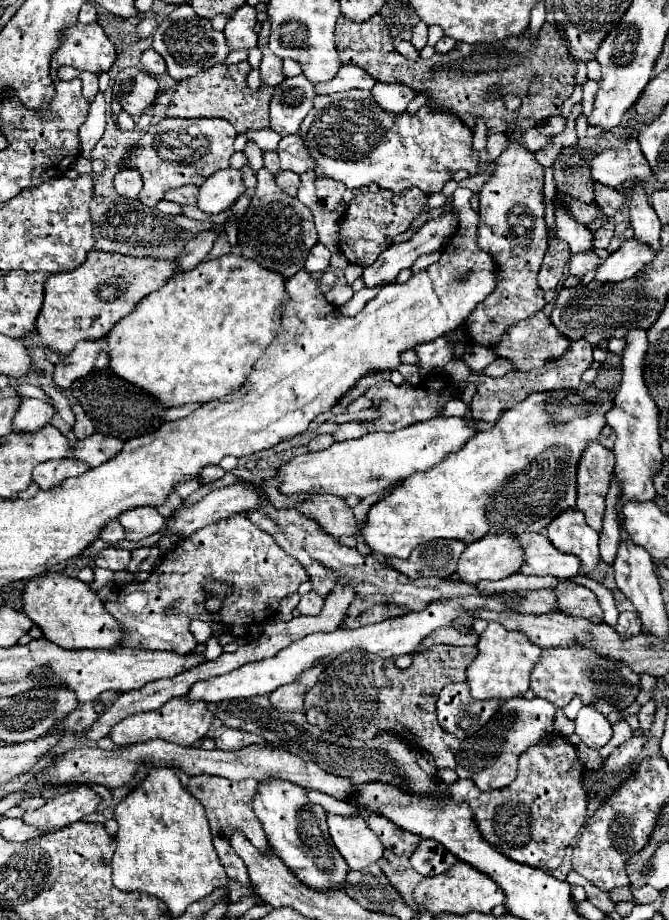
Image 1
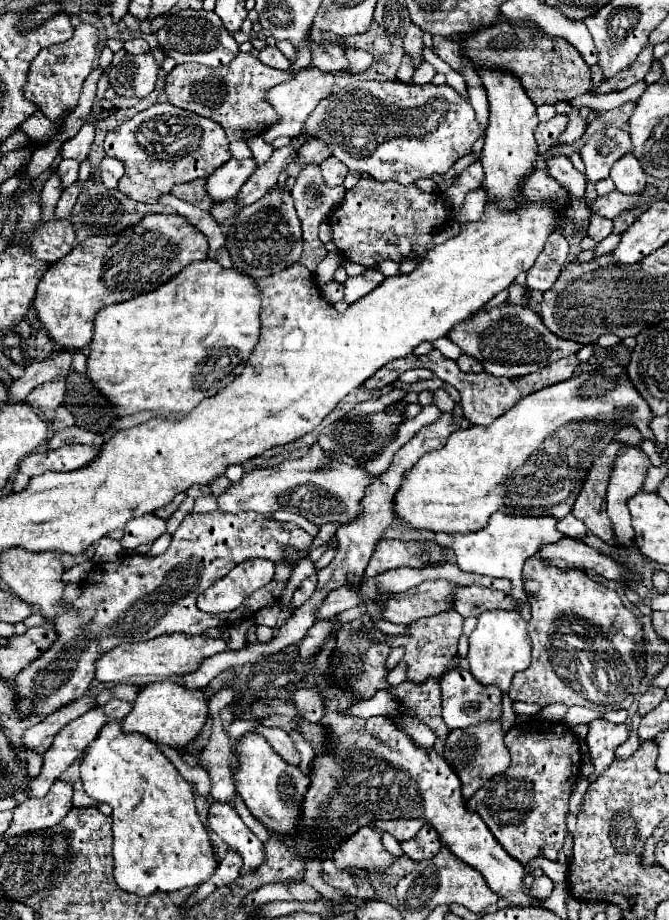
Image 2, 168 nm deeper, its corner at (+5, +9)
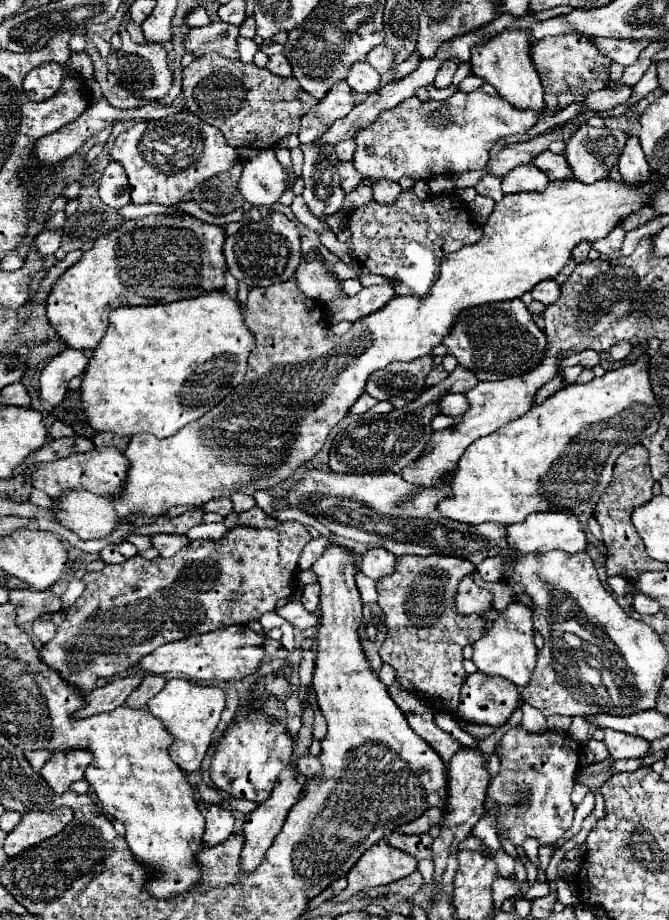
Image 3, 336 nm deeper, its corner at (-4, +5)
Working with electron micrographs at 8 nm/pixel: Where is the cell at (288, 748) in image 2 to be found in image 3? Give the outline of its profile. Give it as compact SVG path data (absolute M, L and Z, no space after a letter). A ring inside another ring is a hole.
M304 755L298 761L298 771L302 771L304 777L310 777L310 775L320 775L322 767L320 767L320 761L314 755Z

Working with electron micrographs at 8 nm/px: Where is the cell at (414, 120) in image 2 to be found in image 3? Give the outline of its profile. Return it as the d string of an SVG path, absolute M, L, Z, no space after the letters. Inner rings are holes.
M480 89L472 93L456 91L450 99L444 99L444 101L434 101L434 99L420 101L416 95L412 95L410 99L404 99L402 103L398 103L394 111L382 111L382 115L378 115L378 119L370 127L364 127L362 131L358 131L358 135L354 135L354 141L356 141L354 167L364 177L390 179L390 181L400 181L402 177L410 177L418 181L418 179L430 179L434 175L450 175L450 173L458 175L464 171L482 169L490 159L488 153L492 145L500 137L524 133L536 123L538 117L540 113L518 111L510 107L510 103L506 103L504 99L490 97Z

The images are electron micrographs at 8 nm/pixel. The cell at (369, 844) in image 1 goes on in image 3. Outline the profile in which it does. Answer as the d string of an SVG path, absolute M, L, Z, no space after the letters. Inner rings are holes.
M382 837L348 871L348 887L330 901L344 903L362 889L398 881L414 871L416 871L416 859L412 855L406 855L404 851L390 847L390 843L386 843L386 839Z

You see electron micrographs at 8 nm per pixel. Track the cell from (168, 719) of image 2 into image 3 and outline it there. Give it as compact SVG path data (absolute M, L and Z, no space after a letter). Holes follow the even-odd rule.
M182 677L170 679L164 685L164 689L158 695L154 695L148 703L148 711L154 717L158 717L162 725L168 729L168 733L174 737L174 743L170 745L170 757L184 771L196 771L200 767L212 741L212 733L220 721L222 709L224 691L220 687L202 687Z

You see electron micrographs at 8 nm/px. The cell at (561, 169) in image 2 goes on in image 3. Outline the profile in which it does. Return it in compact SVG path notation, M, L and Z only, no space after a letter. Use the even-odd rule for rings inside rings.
M544 151L536 159L532 159L532 163L538 169L542 169L552 181L554 179L574 179L574 175L570 171L570 165L566 163L564 155L556 155L552 151Z

